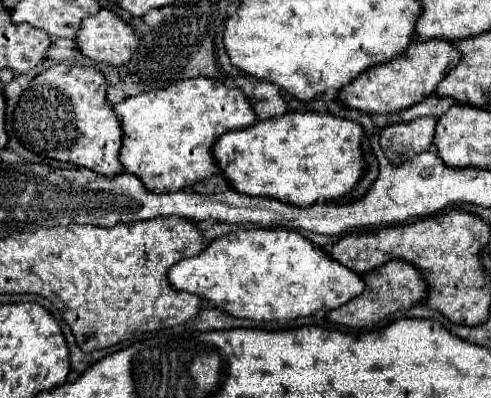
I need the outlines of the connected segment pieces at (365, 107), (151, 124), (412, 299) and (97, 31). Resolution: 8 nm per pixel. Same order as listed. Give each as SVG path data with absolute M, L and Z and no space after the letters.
M412 40L406 52L394 60L364 70L352 84L338 90L336 98L350 110L366 114L394 114L406 110L436 90L442 76L460 62L458 50L444 40Z
M210 78L176 82L156 92L138 94L112 106L122 126L120 164L124 172L140 178L150 192L176 192L218 174L212 158L214 142L228 130L256 124L252 104L238 88L226 88Z
M404 260L386 262L380 268L362 274L362 280L366 284L366 290L360 296L356 296L354 300L350 300L344 306L340 306L336 310L330 310L326 314L326 318L332 324L344 324L344 326L354 326L354 328L368 328L368 326L378 324L388 314L398 312L398 310L408 310L408 308L412 308L412 304L422 302L426 298L426 282L422 280L420 272L412 264L408 264Z
M100 10L94 16L86 16L74 40L84 58L114 66L128 62L140 44L130 24L112 10Z

